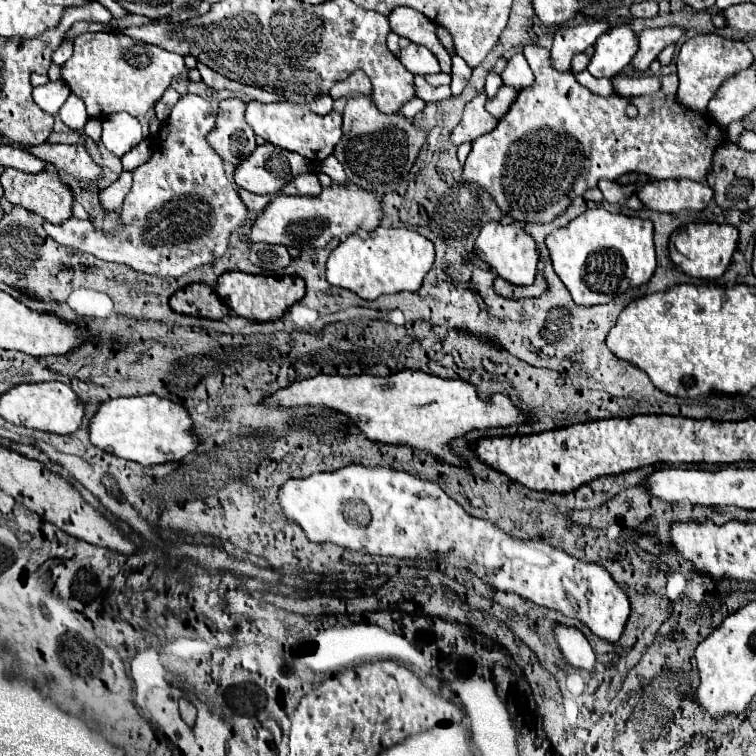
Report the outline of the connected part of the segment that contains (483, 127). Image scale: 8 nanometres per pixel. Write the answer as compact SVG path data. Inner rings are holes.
M480 92L472 102L468 102L468 106L464 108L464 116L462 116L460 124L454 128L454 132L450 136L456 146L460 146L464 142L472 142L478 136L488 134L496 128L498 120L490 112L486 112L484 104L486 104L484 92Z

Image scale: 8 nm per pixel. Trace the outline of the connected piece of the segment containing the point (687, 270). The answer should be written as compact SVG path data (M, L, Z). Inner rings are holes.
M692 222L682 228L678 228L672 238L670 238L670 258L672 262L688 276L692 278L704 278L704 280L714 280L720 278L736 250L738 244L738 228L730 224L702 224L702 222Z

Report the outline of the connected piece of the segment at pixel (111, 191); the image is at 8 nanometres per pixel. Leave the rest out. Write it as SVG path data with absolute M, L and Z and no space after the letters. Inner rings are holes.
M122 172L112 186L108 186L106 190L100 192L100 206L102 206L102 210L104 212L120 210L122 200L124 200L126 192L130 190L130 186L132 186L132 174L130 172Z

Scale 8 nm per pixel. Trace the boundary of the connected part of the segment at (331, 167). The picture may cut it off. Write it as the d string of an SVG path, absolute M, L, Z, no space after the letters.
M330 156L330 158L326 158L322 164L320 164L320 170L324 172L324 174L328 174L334 182L346 182L346 174L344 174L344 170L342 170L342 164L334 158L334 156Z

